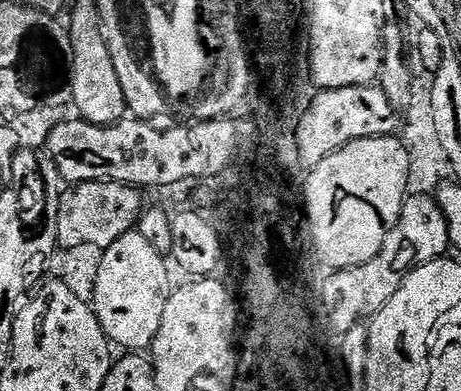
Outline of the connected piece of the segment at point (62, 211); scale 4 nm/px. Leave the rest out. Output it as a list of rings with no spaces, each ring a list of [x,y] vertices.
[[[89,180],[87,184],[67,187],[61,193],[57,210],[58,244],[66,250],[105,250],[108,246],[112,246],[112,242],[116,242],[116,238],[120,238],[137,225],[144,211],[142,196],[143,193],[139,189],[128,184],[118,184],[114,180]]]

